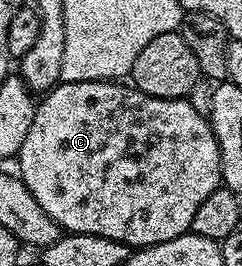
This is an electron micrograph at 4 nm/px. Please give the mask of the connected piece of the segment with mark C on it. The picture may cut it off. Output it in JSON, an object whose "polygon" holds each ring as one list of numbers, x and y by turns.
{"polygon":[[119,80,110,82,65,82,46,91,38,99,33,124,29,124,29,133,25,135,25,144,21,144,21,152,17,156,19,162,18,177,23,179,25,188,33,192,37,204,53,216,60,231,68,234,88,234,89,236,105,236,109,240,124,242,132,248,142,248,153,244,165,244,177,236,188,233,193,224,193,216,198,206,206,200,209,192,220,189,221,152,217,144,217,136,213,132,208,115,203,114,187,98,158,98,149,96,135,89,130,84]]}

